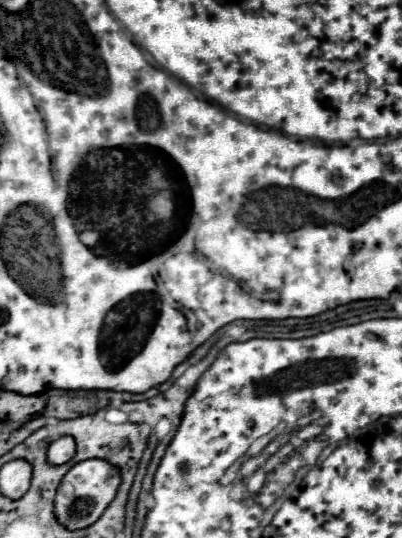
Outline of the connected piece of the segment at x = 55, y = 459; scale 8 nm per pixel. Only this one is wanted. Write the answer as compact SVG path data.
M61 436L59 440L49 444L49 450L47 450L49 464L61 466L69 462L73 456L75 456L75 440L71 436Z

